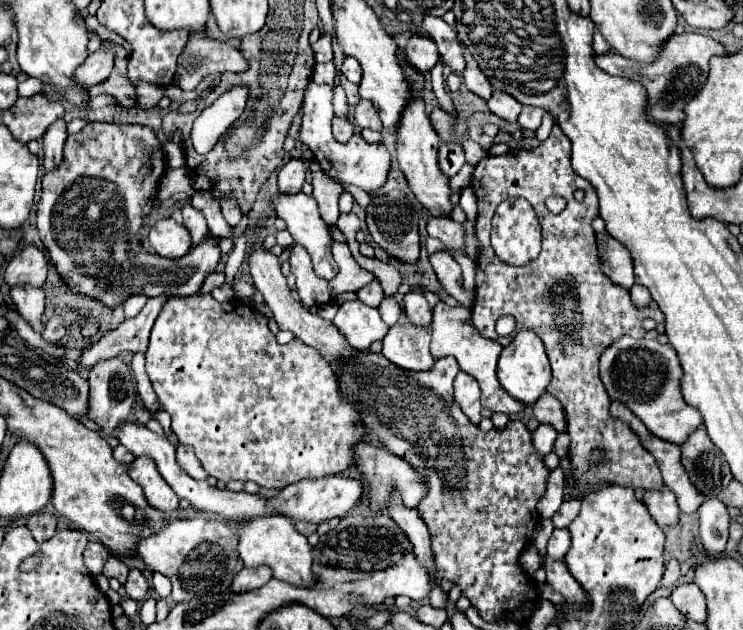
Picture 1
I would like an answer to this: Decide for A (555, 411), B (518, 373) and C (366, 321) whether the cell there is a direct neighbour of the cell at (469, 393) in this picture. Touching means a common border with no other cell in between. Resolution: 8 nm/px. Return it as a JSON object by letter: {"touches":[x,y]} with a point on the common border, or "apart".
{"A":"apart","B":"apart","C":"apart"}

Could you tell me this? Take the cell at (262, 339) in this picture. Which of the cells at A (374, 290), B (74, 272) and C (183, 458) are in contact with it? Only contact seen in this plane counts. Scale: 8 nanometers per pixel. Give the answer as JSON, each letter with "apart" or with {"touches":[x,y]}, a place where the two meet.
{"A":"apart","B":{"touches":[183,296]},"C":{"touches":[196,456]}}

